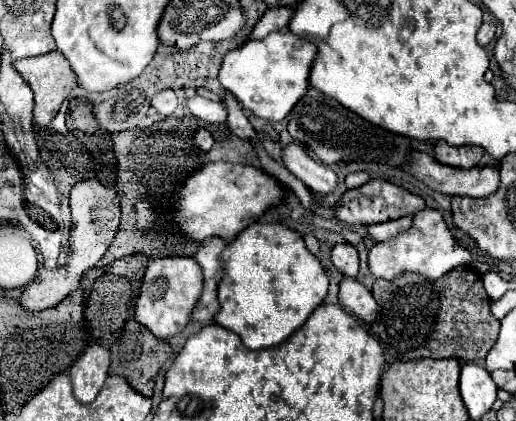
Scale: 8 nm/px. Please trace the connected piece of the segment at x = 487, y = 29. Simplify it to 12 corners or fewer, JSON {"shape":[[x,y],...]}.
{"shape":[[482,23],[476,33],[478,45],[486,47],[496,33],[494,23]]}

